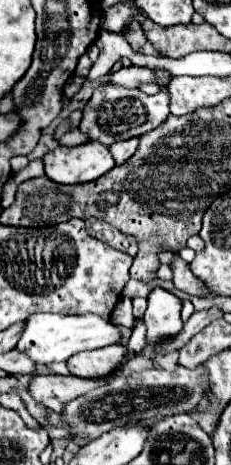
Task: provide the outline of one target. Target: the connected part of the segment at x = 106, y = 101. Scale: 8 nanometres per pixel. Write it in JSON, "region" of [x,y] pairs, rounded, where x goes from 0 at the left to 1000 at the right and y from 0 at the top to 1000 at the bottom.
{"region":[[[437,183],[411,191],[403,209],[385,213],[377,230],[359,234],[359,256],[342,277],[377,286],[394,299],[437,303],[446,312],[489,312],[532,299],[610,295],[619,286],[645,286],[654,277],[680,277],[723,252],[732,239],[732,200],[723,191],[697,191],[680,204],[628,204],[602,191],[532,191],[515,183]]]}

